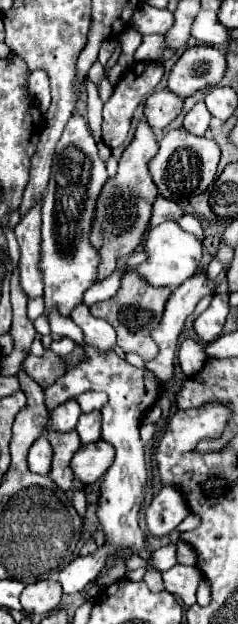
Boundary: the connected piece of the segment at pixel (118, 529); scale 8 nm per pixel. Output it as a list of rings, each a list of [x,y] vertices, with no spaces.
[[[85,346],[85,362],[79,366],[67,370],[53,386],[45,390],[45,404],[47,410],[57,408],[61,402],[67,400],[67,396],[77,396],[87,390],[99,390],[109,396],[107,406],[101,410],[103,414],[103,434],[101,438],[107,440],[115,448],[115,460],[107,474],[103,476],[101,484],[101,498],[99,498],[99,510],[97,516],[103,524],[103,530],[107,530],[109,546],[103,546],[91,556],[75,558],[59,572],[59,584],[63,586],[65,594],[81,592],[87,584],[91,584],[97,574],[103,570],[103,564],[111,554],[119,554],[119,550],[131,548],[133,552],[139,552],[145,548],[145,534],[141,532],[137,518],[139,508],[145,498],[147,490],[147,468],[143,458],[143,442],[139,436],[139,426],[143,414],[155,406],[161,390],[161,382],[155,380],[155,376],[149,370],[139,370],[131,364],[127,364],[123,358],[119,358],[113,350],[111,352],[97,352],[89,346]]]

